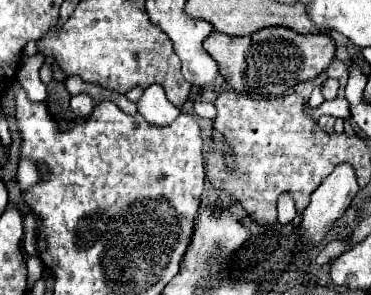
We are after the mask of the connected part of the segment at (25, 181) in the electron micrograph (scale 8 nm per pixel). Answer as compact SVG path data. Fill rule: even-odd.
M21 158L21 162L18 165L17 182L21 192L31 190L39 182L39 172L37 172L37 166L35 166L33 160Z

